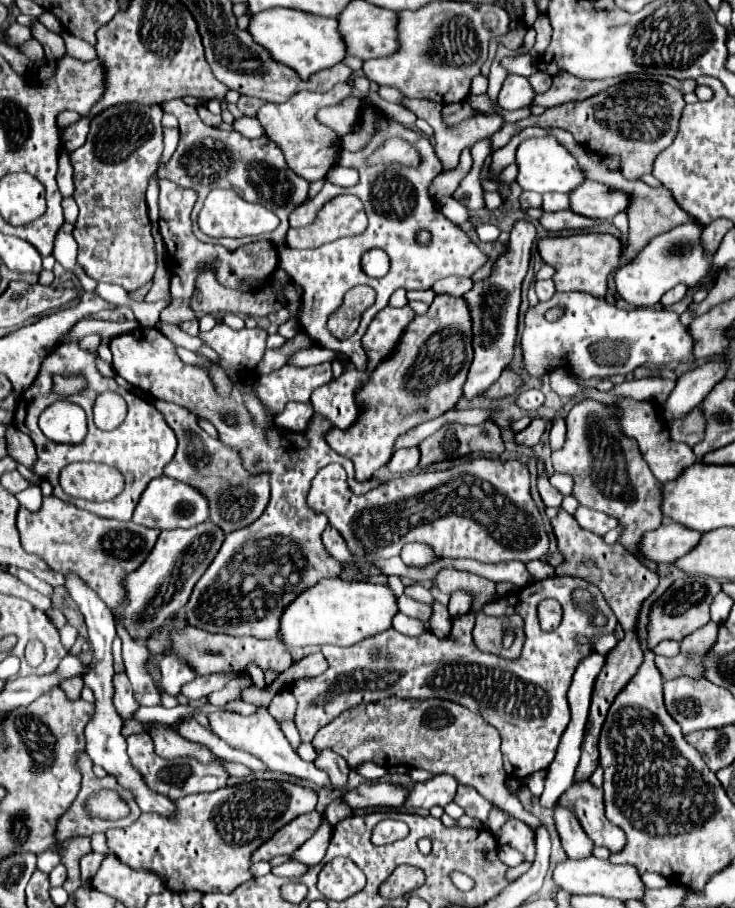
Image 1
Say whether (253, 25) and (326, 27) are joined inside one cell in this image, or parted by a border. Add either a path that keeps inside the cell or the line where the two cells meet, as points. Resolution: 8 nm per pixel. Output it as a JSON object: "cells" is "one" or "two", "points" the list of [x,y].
{"cells":"one","points":[[281,31],[326,23]]}

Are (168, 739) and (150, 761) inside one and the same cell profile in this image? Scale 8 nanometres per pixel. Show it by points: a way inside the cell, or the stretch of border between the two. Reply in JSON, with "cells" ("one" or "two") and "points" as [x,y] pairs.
{"cells":"two","points":[[146,731],[153,740],[155,752],[161,757],[167,759],[190,757],[197,759],[198,762],[205,763],[205,765],[220,762]]}

